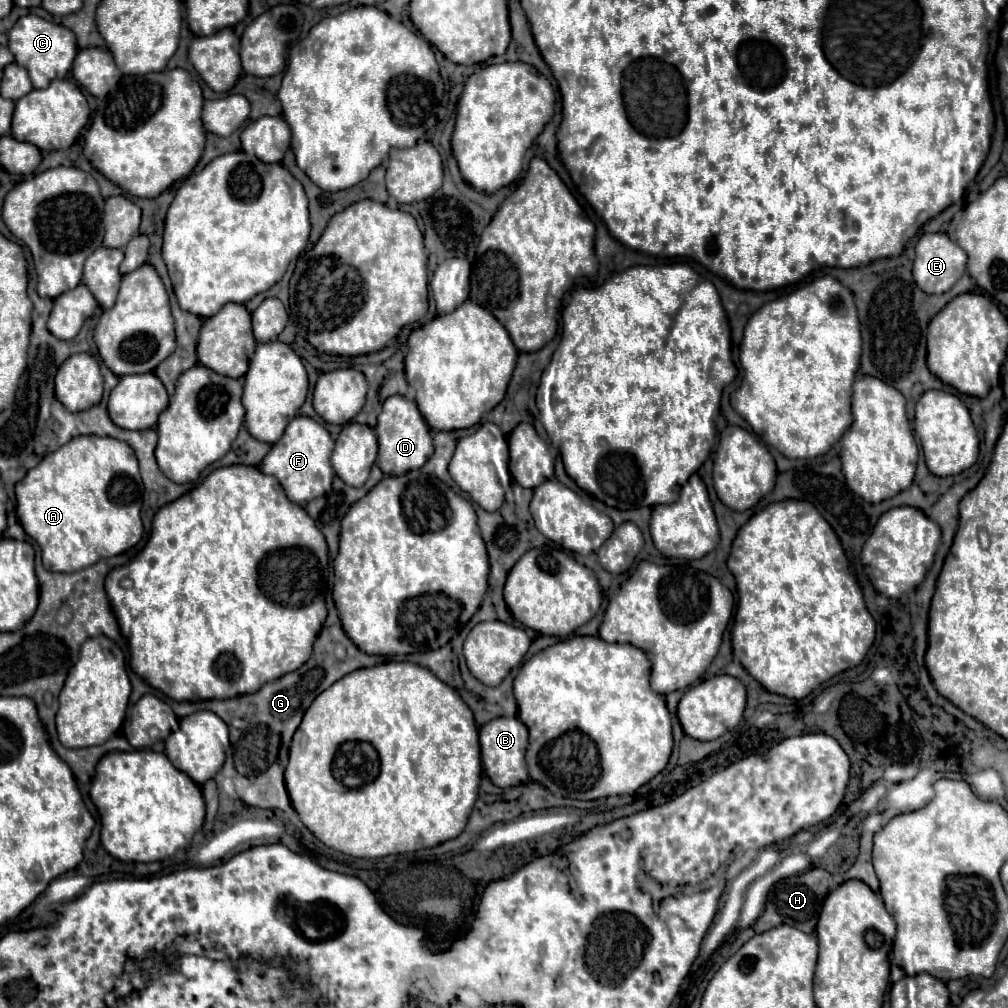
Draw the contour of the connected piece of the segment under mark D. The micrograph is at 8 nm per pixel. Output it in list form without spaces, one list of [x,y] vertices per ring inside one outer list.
[[[390,396],[382,404],[382,412],[378,416],[378,466],[388,476],[400,476],[404,472],[420,468],[434,452],[432,436],[426,420],[420,416],[420,410],[414,402],[404,396]]]

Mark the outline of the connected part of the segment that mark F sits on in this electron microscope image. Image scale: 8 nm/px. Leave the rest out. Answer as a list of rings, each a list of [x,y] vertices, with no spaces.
[[[296,416],[284,430],[282,438],[276,444],[272,444],[270,452],[264,456],[260,464],[260,470],[264,474],[276,476],[282,488],[286,490],[286,496],[292,502],[304,506],[306,502],[328,492],[328,488],[332,486],[332,478],[334,478],[330,466],[332,448],[334,448],[334,440],[330,438],[328,430],[322,424],[318,424],[314,418],[308,416]]]

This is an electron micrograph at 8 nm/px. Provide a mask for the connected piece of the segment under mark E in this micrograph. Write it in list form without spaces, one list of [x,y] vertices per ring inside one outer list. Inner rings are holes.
[[[922,234],[916,244],[914,280],[928,294],[948,292],[966,272],[964,250],[946,234]]]

